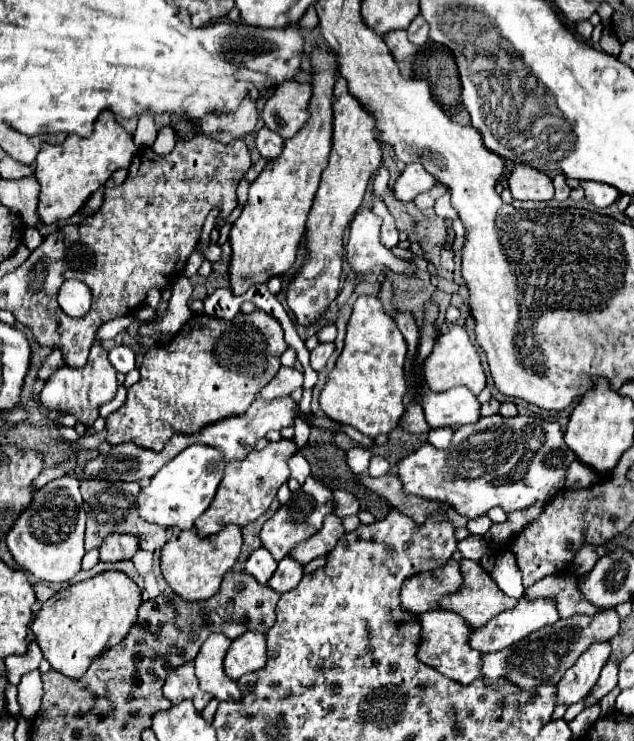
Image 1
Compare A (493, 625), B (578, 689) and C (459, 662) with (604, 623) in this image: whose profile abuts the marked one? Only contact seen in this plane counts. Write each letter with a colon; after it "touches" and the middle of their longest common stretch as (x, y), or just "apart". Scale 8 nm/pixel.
A: touches (522, 638)
B: touches (577, 658)
C: touches (479, 666)

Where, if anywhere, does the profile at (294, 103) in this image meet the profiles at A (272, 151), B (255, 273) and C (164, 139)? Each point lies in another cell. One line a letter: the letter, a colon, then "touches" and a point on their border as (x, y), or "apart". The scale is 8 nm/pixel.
A: touches (275, 132)
B: touches (307, 114)
C: apart

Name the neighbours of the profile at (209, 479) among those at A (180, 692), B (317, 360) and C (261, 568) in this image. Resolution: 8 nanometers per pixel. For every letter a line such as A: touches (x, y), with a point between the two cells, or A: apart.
A: apart
B: apart
C: apart

